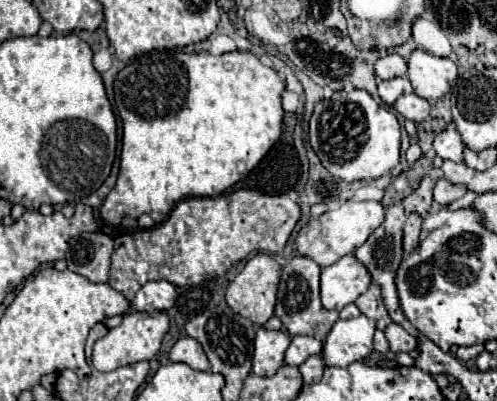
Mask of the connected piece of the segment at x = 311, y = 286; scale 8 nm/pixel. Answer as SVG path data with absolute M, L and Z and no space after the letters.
M294 254L288 264L282 268L280 286L278 286L278 302L276 302L276 316L282 320L284 328L290 336L306 334L314 336L316 340L324 342L332 324L338 320L336 310L326 310L320 304L320 266L302 254Z

